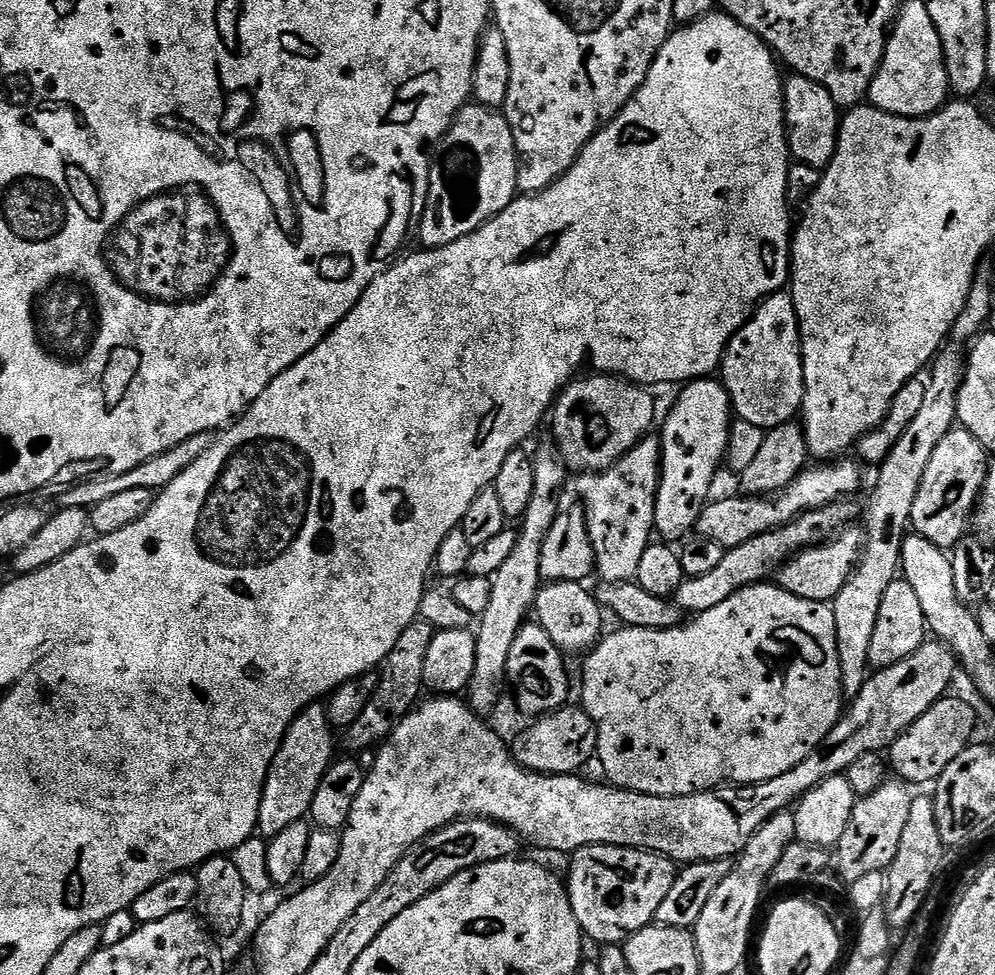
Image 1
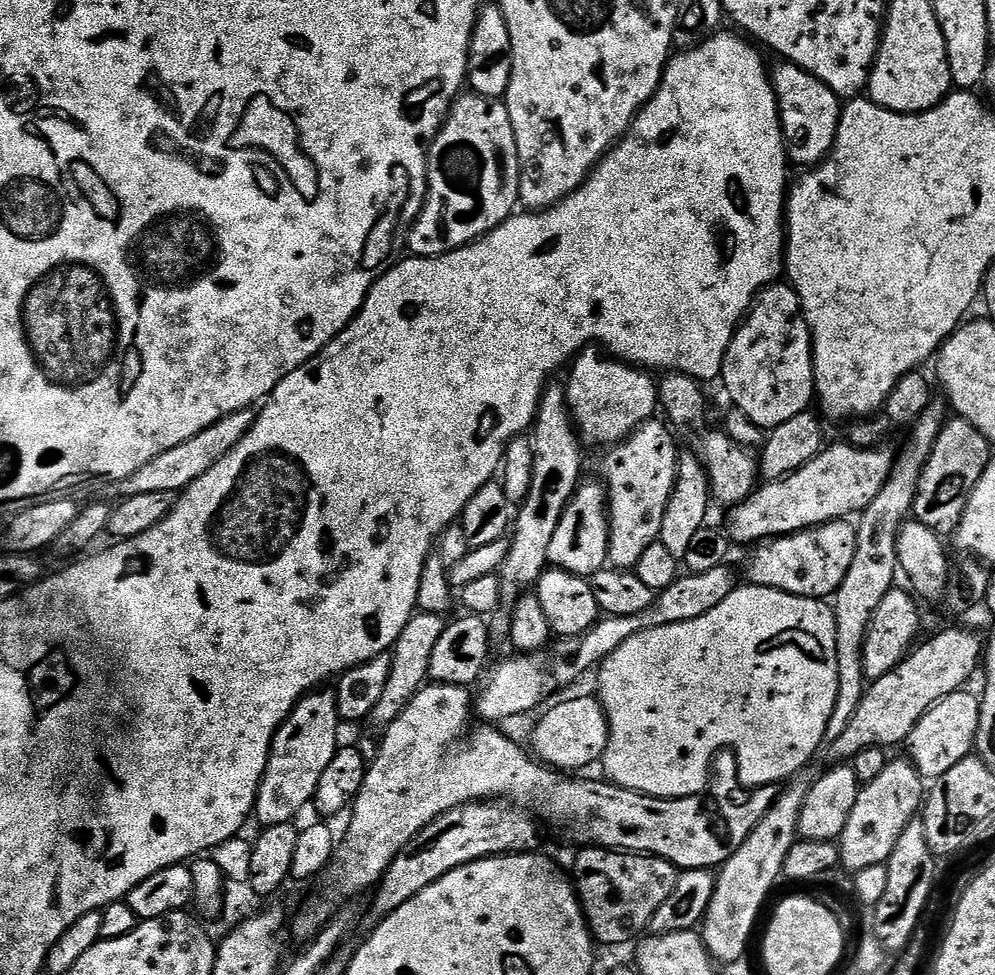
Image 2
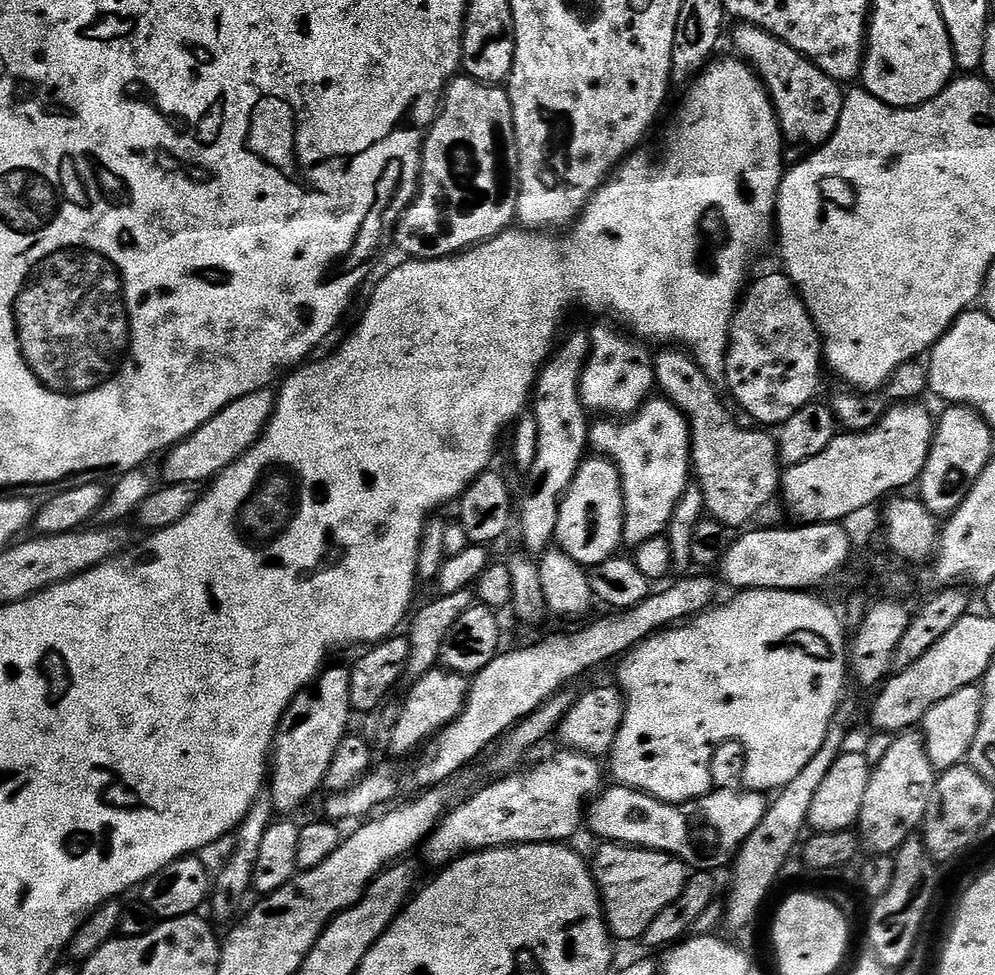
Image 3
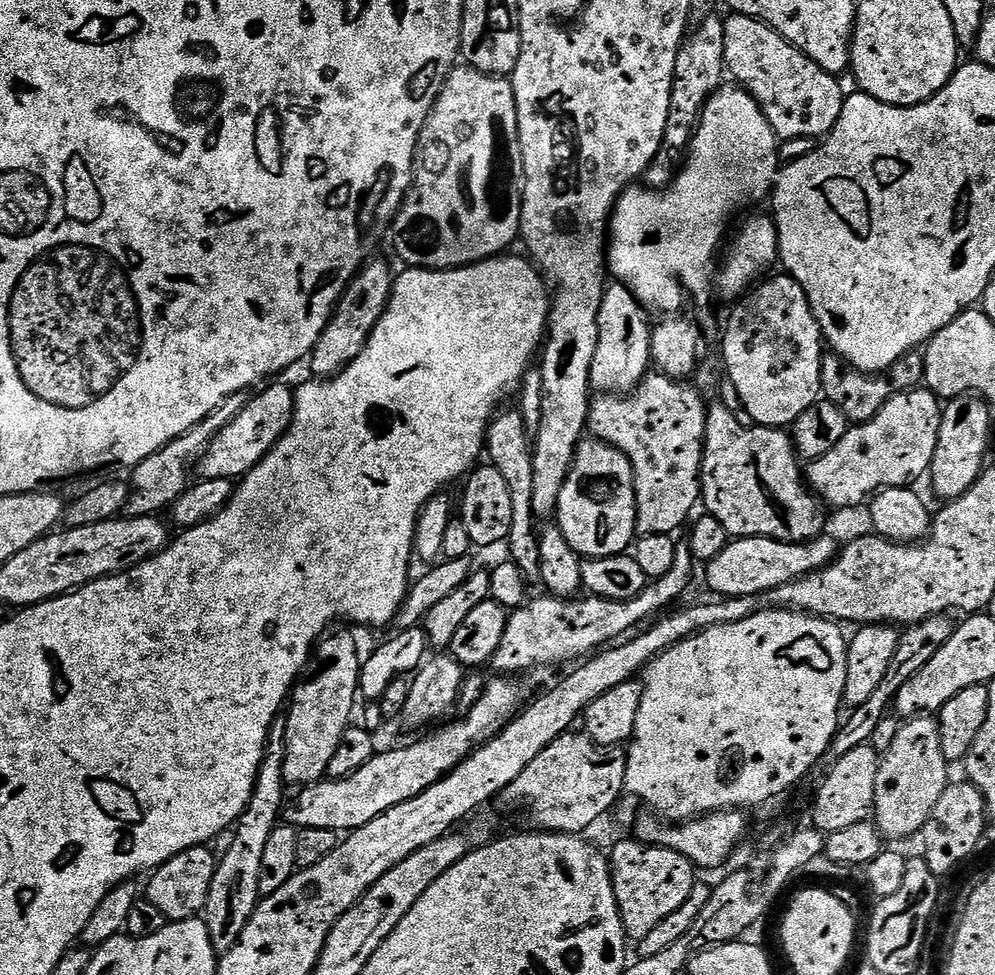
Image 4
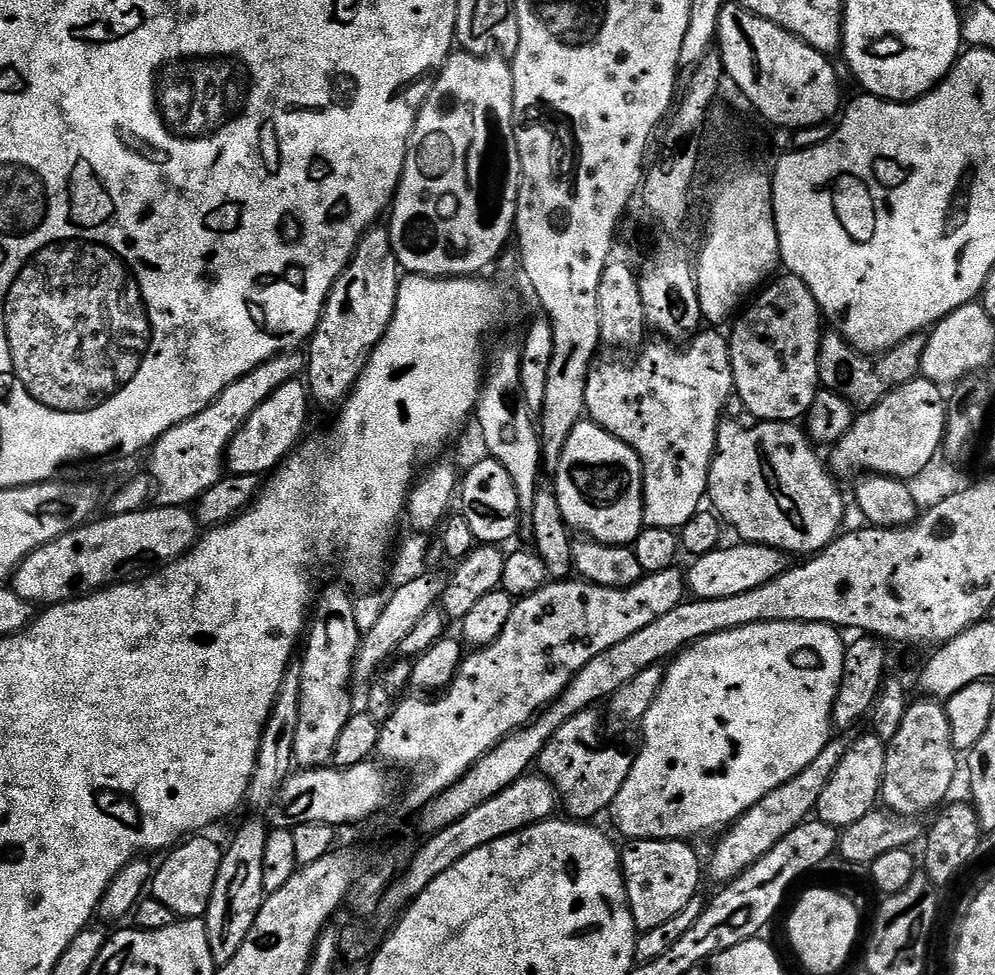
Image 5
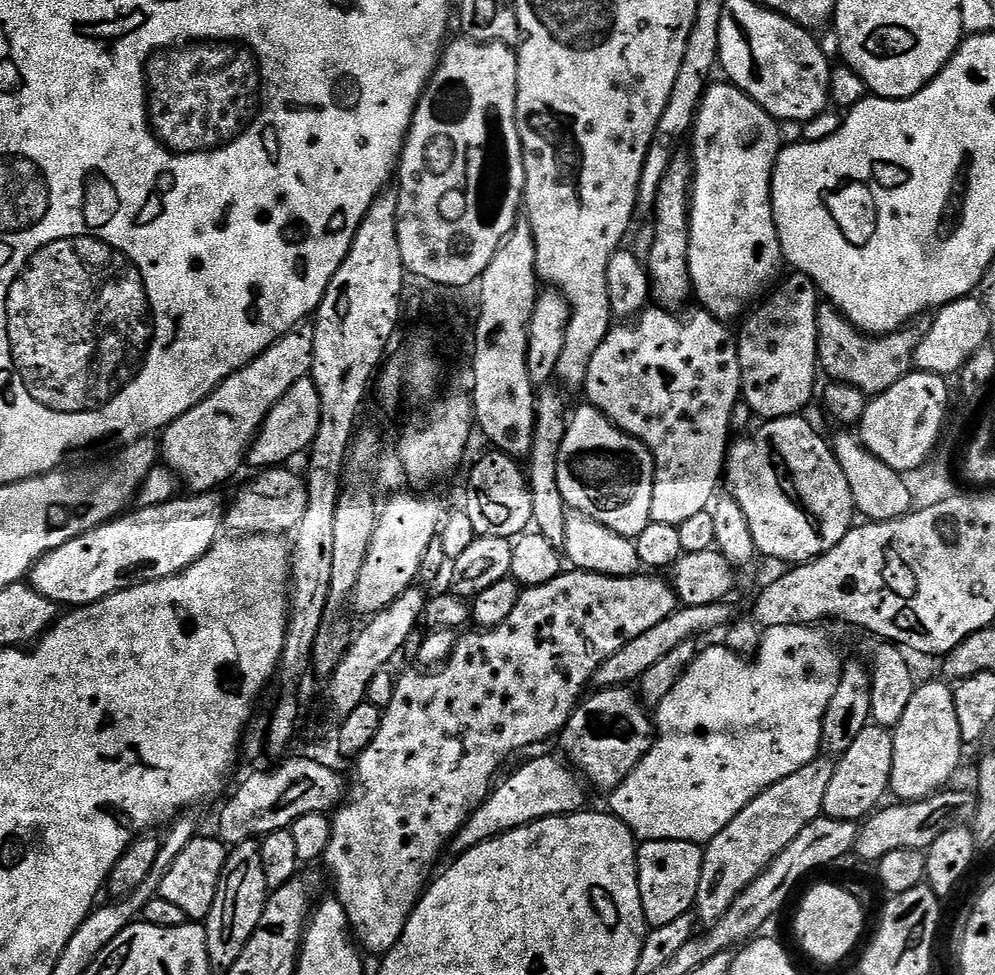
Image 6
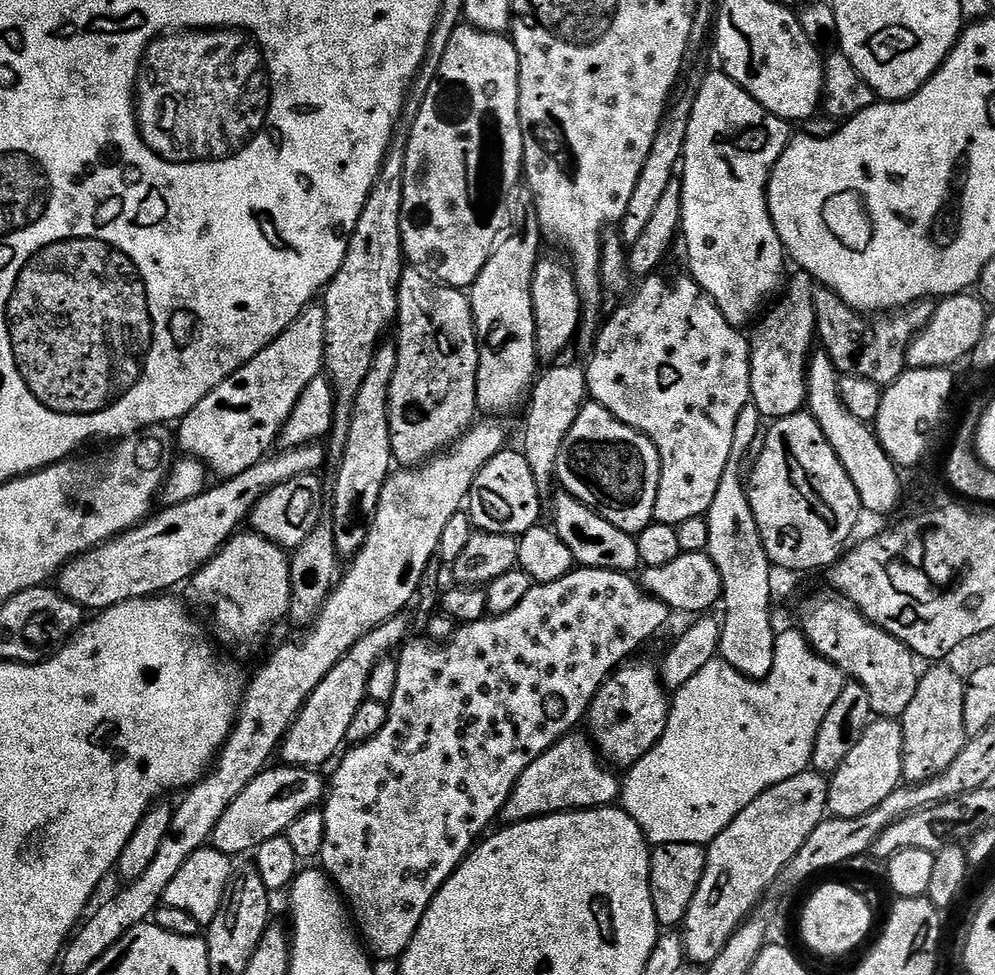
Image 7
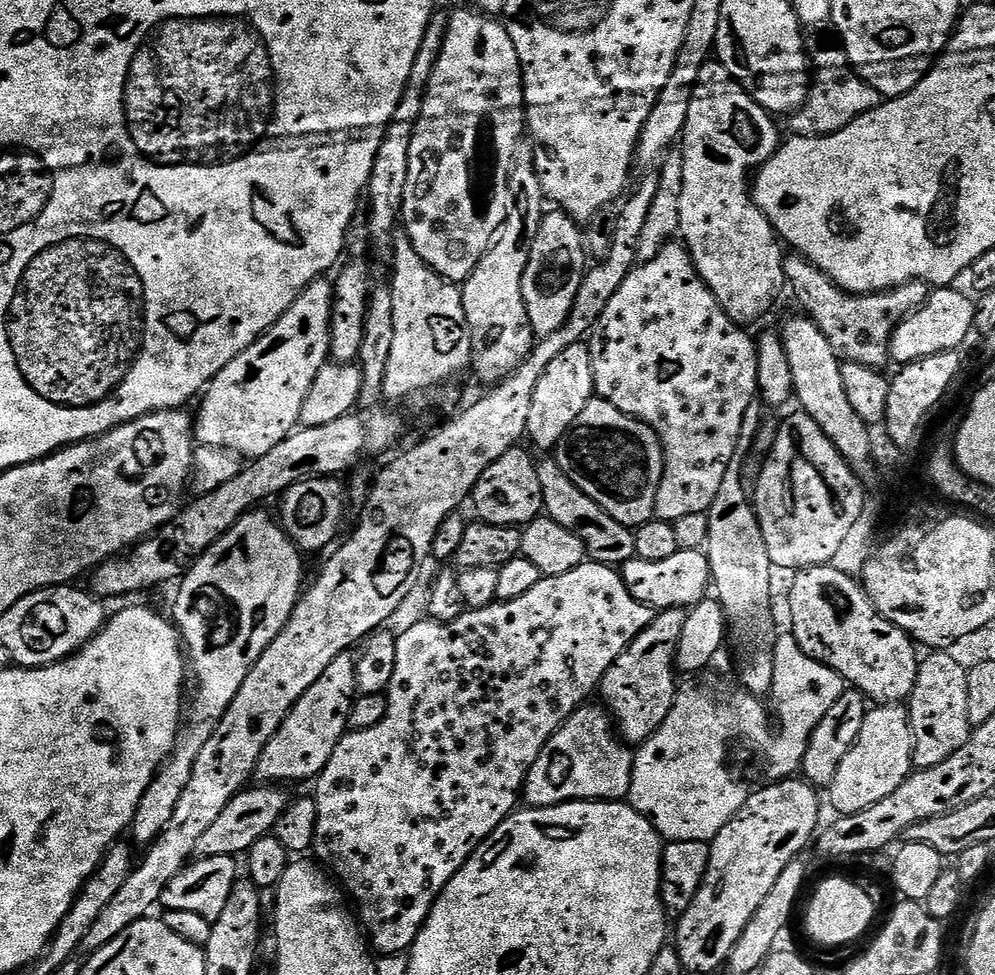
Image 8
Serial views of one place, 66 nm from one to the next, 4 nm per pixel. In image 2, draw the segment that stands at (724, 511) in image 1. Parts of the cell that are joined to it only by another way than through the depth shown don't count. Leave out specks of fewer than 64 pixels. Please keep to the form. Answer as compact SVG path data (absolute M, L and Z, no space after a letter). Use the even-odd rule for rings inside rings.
M841 442L831 448L825 447L810 462L806 462L797 472L791 472L781 480L770 480L761 483L741 504L733 504L727 509L730 540L733 545L748 544L755 546L761 540L771 540L777 536L793 536L796 532L805 532L808 528L816 528L820 524L828 524L832 520L843 520L855 517L864 511L882 490L886 478L892 473L894 463L893 449L888 446L874 448L856 448L850 443Z

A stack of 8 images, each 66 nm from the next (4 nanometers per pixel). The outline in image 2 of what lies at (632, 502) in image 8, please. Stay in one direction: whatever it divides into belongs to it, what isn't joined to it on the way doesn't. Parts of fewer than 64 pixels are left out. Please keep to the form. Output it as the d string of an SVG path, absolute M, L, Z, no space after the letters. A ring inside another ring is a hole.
M581 483L566 506L550 541L548 562L551 567L561 568L575 576L590 578L608 564L608 493L603 483Z

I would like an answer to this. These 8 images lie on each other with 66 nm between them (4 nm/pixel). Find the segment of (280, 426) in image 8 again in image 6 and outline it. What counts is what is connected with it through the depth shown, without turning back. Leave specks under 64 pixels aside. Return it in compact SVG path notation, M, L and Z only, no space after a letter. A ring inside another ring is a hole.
M300 326L268 345L242 370L230 374L202 402L167 425L160 436L161 459L189 493L219 489L245 463L248 449L259 434L271 408L299 379L312 371L312 330Z

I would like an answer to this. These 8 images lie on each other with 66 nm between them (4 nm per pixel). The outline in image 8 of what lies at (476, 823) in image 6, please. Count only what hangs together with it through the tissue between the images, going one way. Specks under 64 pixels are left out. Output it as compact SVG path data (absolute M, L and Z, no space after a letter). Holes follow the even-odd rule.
M581 706L546 742L544 751L528 771L522 800L529 808L549 808L571 800L620 802L627 797L632 781L634 752L618 735L603 707Z

